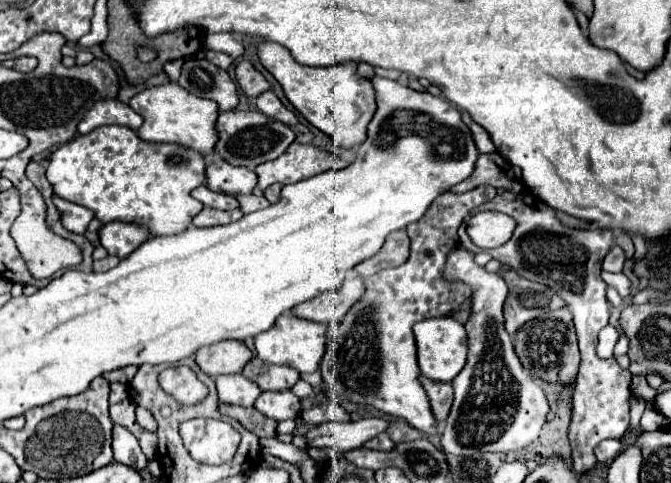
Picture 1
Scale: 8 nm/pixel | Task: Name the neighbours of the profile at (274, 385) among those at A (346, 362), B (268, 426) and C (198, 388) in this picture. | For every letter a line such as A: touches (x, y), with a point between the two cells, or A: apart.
A: apart
B: apart
C: apart

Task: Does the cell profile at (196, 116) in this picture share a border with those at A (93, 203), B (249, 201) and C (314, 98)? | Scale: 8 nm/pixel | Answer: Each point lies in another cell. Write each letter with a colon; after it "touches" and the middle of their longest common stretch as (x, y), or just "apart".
A: touches (171, 143)
B: apart
C: apart

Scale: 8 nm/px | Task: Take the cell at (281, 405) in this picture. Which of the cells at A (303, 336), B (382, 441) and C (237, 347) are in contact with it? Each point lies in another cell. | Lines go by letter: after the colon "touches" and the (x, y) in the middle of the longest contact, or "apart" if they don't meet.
A: apart
B: apart
C: apart

